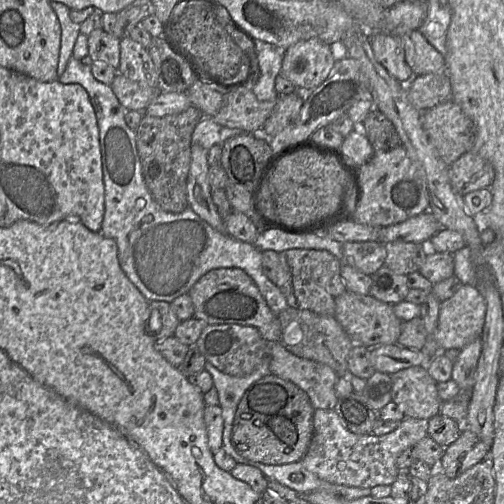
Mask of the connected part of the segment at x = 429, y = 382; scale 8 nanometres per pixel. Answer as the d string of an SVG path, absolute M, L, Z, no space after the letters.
M412 366L390 374L391 400L406 417L430 419L439 414L442 399L436 381L422 366Z

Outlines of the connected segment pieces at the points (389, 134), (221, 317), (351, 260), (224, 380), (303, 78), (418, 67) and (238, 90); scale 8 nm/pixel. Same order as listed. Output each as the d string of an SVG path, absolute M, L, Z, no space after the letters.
M373 108L360 125L375 152L392 150L400 145L401 139L393 123L377 108Z
M218 268L204 274L188 293L194 306L194 317L213 324L238 324L255 327L268 342L279 342L281 324L270 309L252 278L240 268Z
M345 242L342 251L343 264L370 276L383 267L386 258L386 248L382 242Z
M269 356L265 357L255 370L247 376L239 377L225 374L210 362L206 362L205 370L213 379L214 387L219 396L219 406L222 409L224 426L222 448L227 454L235 457L240 462L247 463L247 461L252 461L242 457L235 450L231 441L231 432L238 404L246 390L259 379L271 374L269 370Z
M317 38L299 41L285 50L281 73L296 88L312 90L328 78L338 58L329 44Z
M420 30L401 36L405 58L414 74L442 73L446 71L446 58L426 39Z
M236 85L228 89L222 108L212 119L222 126L251 133L264 127L275 105L276 101L260 101L248 87Z

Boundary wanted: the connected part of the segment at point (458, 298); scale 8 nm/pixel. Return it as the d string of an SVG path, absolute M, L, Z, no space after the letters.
M462 285L453 296L441 302L436 341L446 350L462 349L482 334L486 302L473 285Z

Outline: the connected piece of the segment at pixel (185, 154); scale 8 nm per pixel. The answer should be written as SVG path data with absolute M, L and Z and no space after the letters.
M190 106L181 113L162 117L144 113L135 130L145 184L152 198L166 212L180 213L188 206L187 178L191 164L191 138L202 117L201 110L195 106Z

